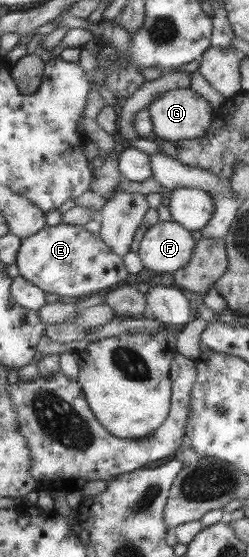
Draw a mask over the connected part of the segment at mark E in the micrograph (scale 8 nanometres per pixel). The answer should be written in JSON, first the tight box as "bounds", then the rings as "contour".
{"bounds":[17,222,130,297],"contour":[[[62,222],[47,226],[38,234],[23,239],[17,265],[21,275],[44,292],[67,297],[96,295],[100,290],[118,286],[130,276],[124,258],[102,240],[100,233],[92,233],[83,226]]]}

